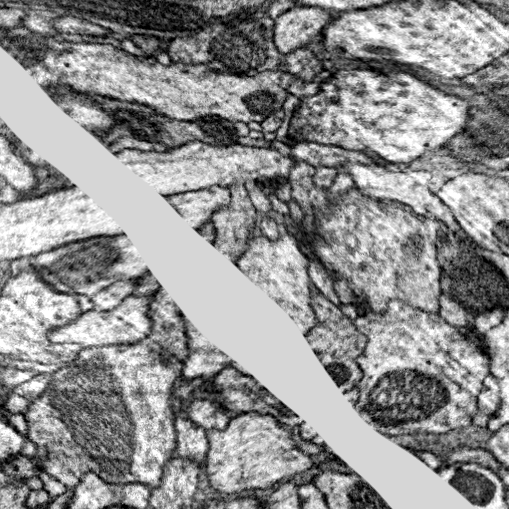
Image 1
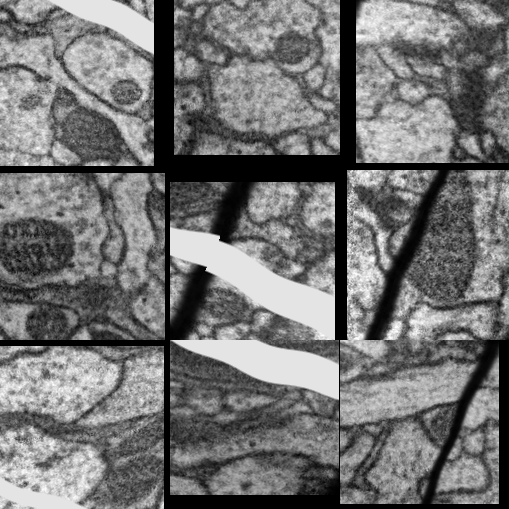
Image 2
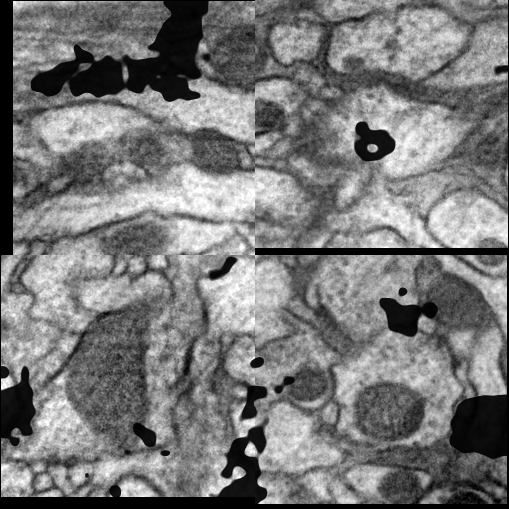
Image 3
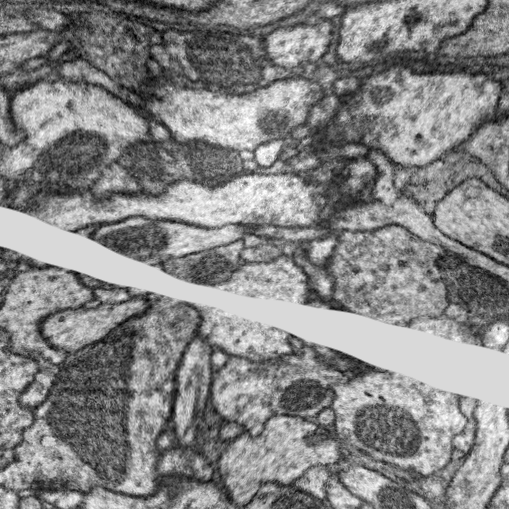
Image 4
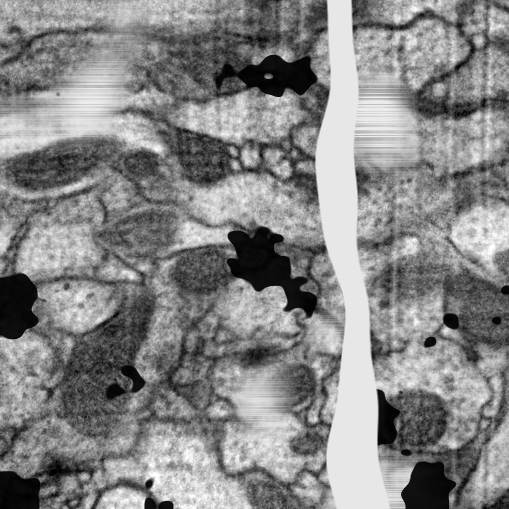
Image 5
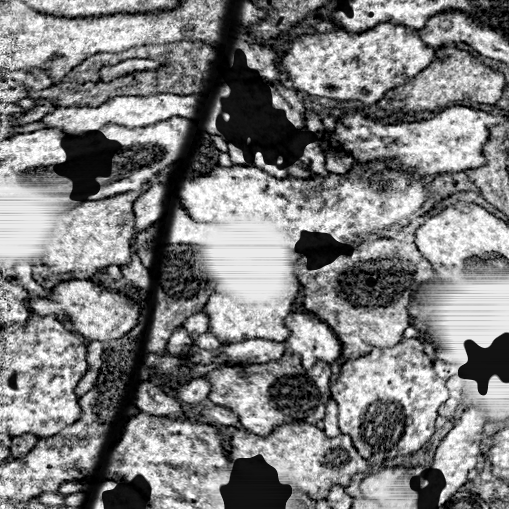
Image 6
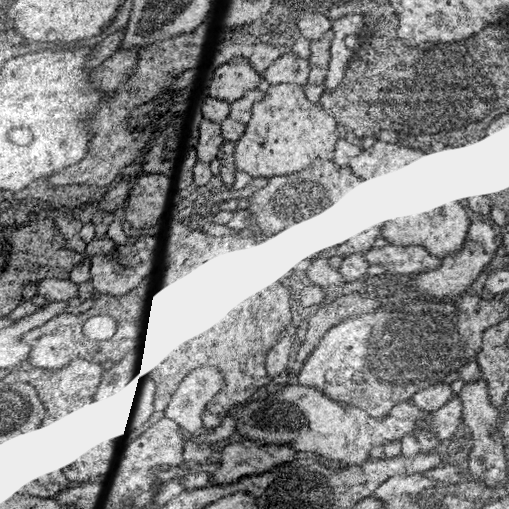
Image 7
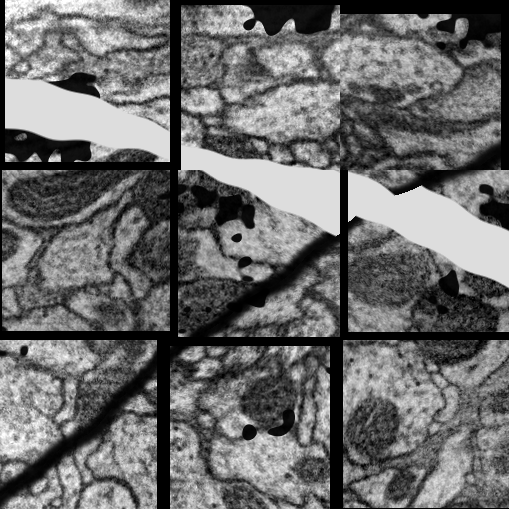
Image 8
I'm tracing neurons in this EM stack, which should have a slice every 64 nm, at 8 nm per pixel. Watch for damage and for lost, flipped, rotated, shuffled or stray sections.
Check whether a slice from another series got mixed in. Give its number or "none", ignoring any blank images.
7

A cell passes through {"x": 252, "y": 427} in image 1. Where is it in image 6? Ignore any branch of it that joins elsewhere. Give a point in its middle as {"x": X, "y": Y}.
{"x": 304, "y": 456}

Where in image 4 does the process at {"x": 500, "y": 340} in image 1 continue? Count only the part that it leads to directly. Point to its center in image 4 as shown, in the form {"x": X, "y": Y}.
{"x": 471, "y": 493}

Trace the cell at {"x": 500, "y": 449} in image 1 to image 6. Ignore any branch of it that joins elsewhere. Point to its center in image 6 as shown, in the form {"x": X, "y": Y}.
{"x": 508, "y": 455}

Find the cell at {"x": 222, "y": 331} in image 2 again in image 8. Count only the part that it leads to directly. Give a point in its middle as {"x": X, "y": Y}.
{"x": 280, "y": 154}

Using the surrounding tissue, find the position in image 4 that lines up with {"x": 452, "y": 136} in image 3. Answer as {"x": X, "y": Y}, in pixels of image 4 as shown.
{"x": 465, "y": 112}

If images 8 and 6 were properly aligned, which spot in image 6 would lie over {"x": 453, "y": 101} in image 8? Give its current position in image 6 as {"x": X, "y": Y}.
{"x": 418, "y": 91}

